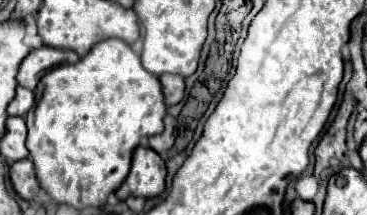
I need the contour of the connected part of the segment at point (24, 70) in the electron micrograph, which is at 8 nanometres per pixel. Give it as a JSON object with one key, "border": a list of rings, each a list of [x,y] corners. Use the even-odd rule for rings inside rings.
{"border":[[[42,46],[38,50],[32,50],[22,60],[16,80],[18,80],[20,86],[24,86],[28,90],[34,90],[44,72],[48,72],[50,68],[60,66],[60,64],[76,64],[76,60],[78,60],[76,52],[56,50],[56,48],[50,48],[50,46]]]}

